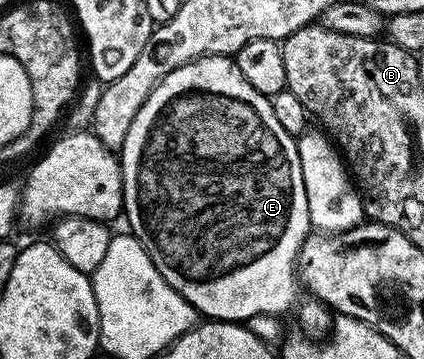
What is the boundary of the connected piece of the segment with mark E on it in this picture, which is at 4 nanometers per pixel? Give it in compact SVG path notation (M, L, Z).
M226 54L194 58L181 68L169 72L149 92L145 104L141 104L141 112L133 116L133 124L129 124L129 136L125 136L125 144L118 155L121 176L123 177L123 214L129 225L130 233L149 252L149 260L165 276L165 280L204 319L220 322L246 323L258 314L283 313L295 302L295 297L301 294L301 283L297 277L297 263L303 241L312 233L311 217L309 216L309 200L305 196L305 180L301 176L301 160L299 159L299 143L281 128L277 115L273 113L271 98L257 92L245 76L241 76L241 68L237 68L234 57Z

